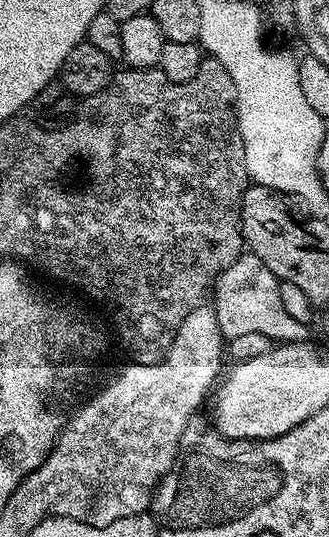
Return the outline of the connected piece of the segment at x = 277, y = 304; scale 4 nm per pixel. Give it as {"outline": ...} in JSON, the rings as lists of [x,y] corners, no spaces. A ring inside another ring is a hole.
{"outline":[[[242,254],[231,266],[224,268],[215,281],[215,311],[222,337],[231,341],[239,338],[239,334],[263,334],[269,341],[282,344],[308,341],[310,325],[295,322],[295,318],[283,310],[283,298],[279,298],[281,286],[282,281],[252,254]]]}

